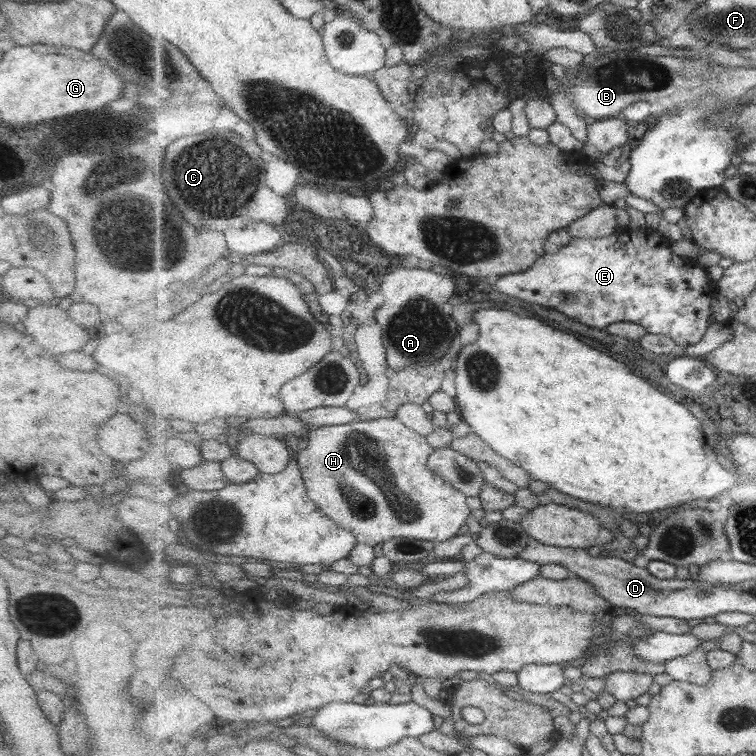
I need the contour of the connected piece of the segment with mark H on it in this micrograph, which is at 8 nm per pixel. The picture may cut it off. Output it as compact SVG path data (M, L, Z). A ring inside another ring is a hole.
M396 417L325 426L311 431L308 437L307 446L297 452L296 458L309 497L337 526L352 531L358 544L375 546L393 538L415 538L441 543L457 536L457 532L471 517L471 510L467 506L468 496L435 474L428 465L429 457L436 451L433 445L427 443L428 438L409 429Z

